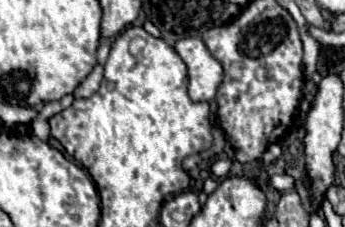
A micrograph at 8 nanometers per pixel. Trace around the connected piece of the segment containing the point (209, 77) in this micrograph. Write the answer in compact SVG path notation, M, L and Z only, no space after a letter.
M199 37L181 39L179 43L175 43L175 49L189 69L191 101L213 101L223 81L221 63L209 53Z

